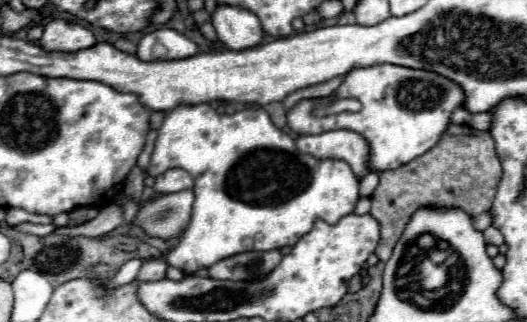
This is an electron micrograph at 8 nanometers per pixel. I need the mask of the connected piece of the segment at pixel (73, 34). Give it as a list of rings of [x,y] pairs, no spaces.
[[[52,18],[44,26],[44,34],[40,38],[40,46],[44,50],[58,52],[76,52],[82,48],[90,48],[96,44],[94,34],[76,22],[66,22],[62,18]]]

